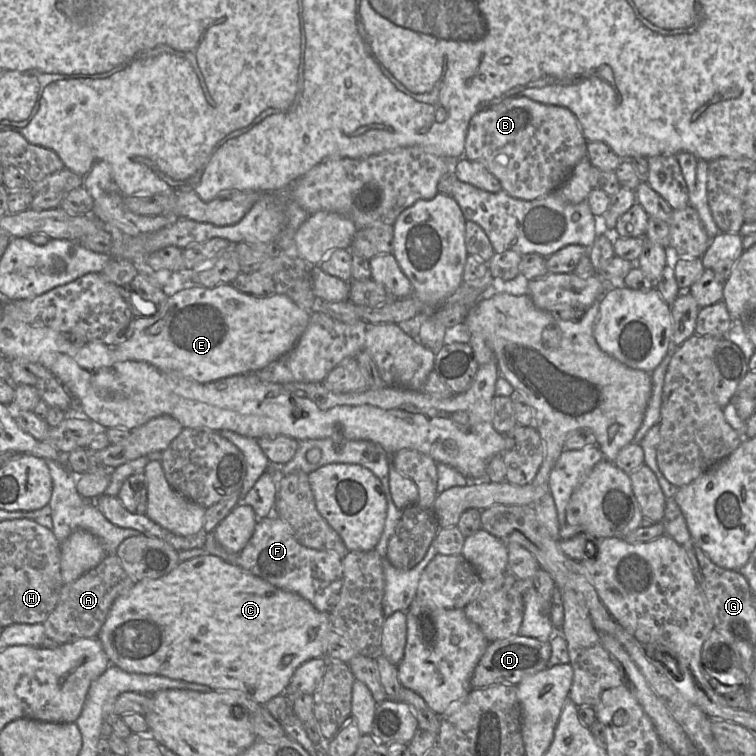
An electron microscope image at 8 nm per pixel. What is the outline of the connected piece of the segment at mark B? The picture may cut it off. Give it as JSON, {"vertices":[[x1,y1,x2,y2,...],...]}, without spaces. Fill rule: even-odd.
{"vertices":[[517,96,471,118,464,157,483,164,512,197,533,200,555,191,567,180,573,168,587,156,587,142,568,108]]}

